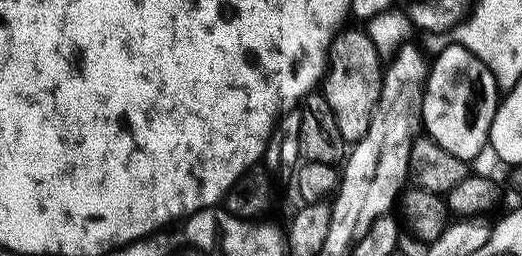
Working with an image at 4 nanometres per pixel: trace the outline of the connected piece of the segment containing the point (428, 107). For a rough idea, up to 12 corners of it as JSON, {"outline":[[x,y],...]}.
{"outline":[[463,45],[433,57],[422,130],[450,156],[485,152],[496,75]]}

